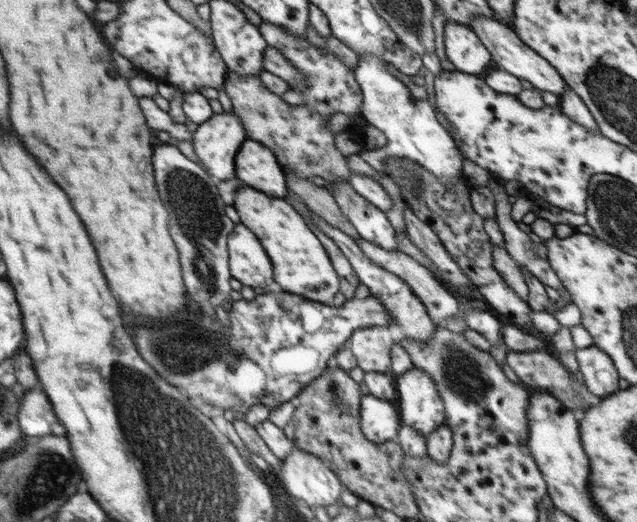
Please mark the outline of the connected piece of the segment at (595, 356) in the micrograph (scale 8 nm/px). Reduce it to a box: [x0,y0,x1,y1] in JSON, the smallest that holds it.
[576,346,619,399]

